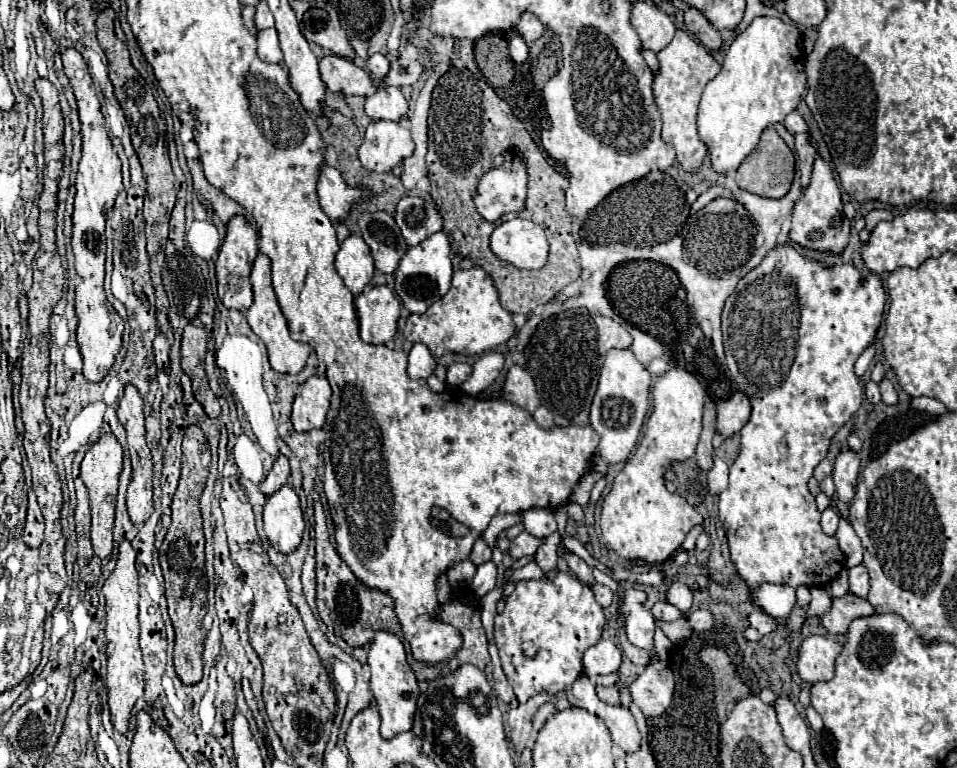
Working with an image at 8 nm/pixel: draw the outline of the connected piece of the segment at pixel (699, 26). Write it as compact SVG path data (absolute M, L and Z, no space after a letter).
M688 8L684 12L684 24L690 30L690 34L694 38L698 38L708 50L718 50L720 48L720 32L696 10L696 8Z

